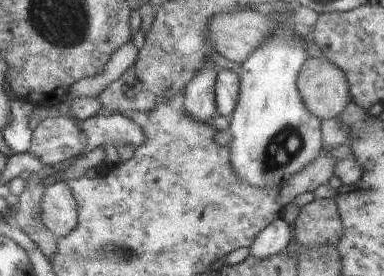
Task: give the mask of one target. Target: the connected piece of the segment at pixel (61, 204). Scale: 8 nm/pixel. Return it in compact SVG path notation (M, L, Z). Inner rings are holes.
M67 182L44 187L41 202L42 222L57 237L67 235L78 224L78 207Z

